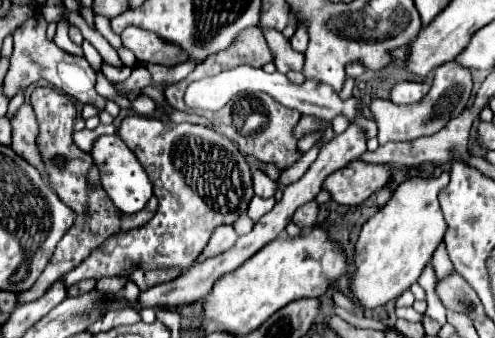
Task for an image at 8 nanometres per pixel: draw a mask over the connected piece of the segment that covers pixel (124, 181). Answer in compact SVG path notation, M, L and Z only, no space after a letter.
M116 133L114 135L100 135L94 141L90 155L92 155L96 167L100 169L102 187L106 189L106 193L110 195L114 205L124 213L140 211L146 205L146 201L152 197L152 183L148 179L144 167L138 163L136 155L130 151L130 147L126 147L126 143Z

